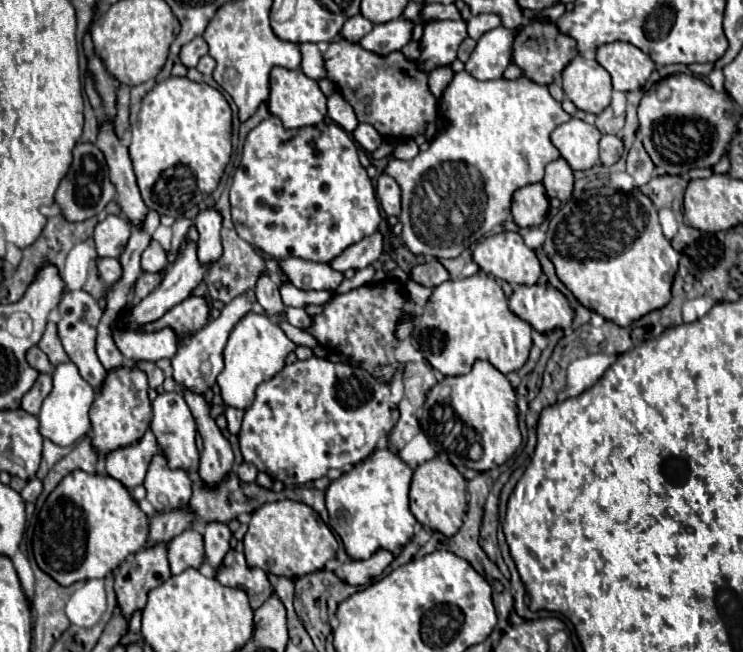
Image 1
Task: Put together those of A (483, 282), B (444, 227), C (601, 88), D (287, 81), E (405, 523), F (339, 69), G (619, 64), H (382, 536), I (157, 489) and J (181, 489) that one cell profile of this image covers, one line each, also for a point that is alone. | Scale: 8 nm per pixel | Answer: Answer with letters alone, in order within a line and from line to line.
A
B
C
D
E H
F
G
I J

